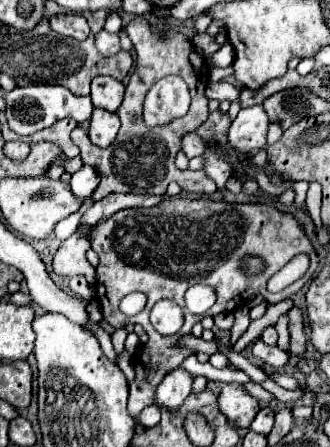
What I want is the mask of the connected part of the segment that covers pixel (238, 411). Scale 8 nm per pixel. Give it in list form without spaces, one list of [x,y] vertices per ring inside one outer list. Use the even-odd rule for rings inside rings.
[[[230,382],[226,384],[218,394],[218,406],[220,412],[228,418],[228,422],[238,430],[248,430],[252,424],[252,418],[256,416],[256,410],[260,410],[260,404],[256,398],[252,398],[242,384]]]

